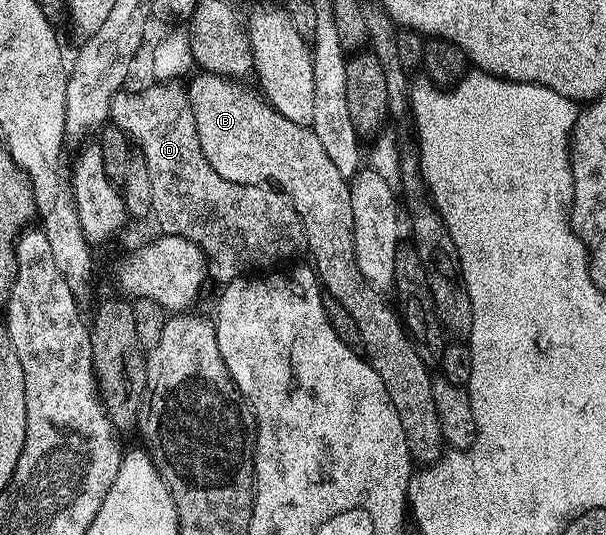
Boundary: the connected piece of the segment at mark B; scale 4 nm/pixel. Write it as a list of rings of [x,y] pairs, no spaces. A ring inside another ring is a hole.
[[[204,72],[198,75],[189,86],[189,102],[193,106],[199,148],[207,164],[211,164],[211,168],[215,168],[215,172],[219,172],[223,180],[231,180],[235,184],[244,186],[272,184],[288,198],[289,204],[295,208],[297,217],[305,225],[305,245],[308,257],[313,257],[312,269],[316,270],[324,293],[339,304],[343,304],[343,308],[347,308],[347,313],[355,319],[361,337],[360,349],[375,368],[375,372],[379,372],[383,384],[387,384],[387,396],[391,396],[391,404],[395,404],[395,412],[399,412],[399,420],[403,420],[403,432],[409,441],[410,451],[418,463],[435,462],[443,452],[443,439],[439,412],[435,408],[433,395],[434,375],[429,374],[425,368],[426,359],[417,353],[417,348],[413,345],[412,337],[405,329],[398,311],[390,303],[389,307],[381,295],[384,293],[378,287],[372,286],[363,276],[363,272],[359,272],[353,243],[353,213],[349,182],[328,158],[323,143],[319,141],[319,136],[315,136],[312,128],[287,120],[286,116],[281,115],[260,95],[255,96],[241,88],[238,81]]]

